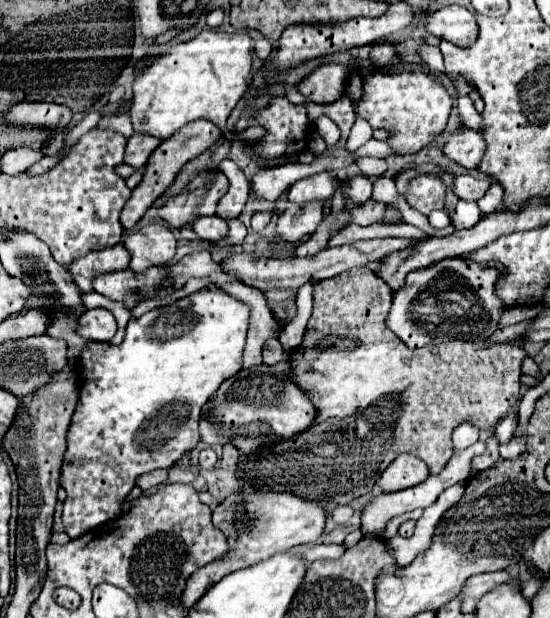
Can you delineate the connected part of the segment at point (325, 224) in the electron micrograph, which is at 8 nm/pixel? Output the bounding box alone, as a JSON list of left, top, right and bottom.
[298,213,350,257]

